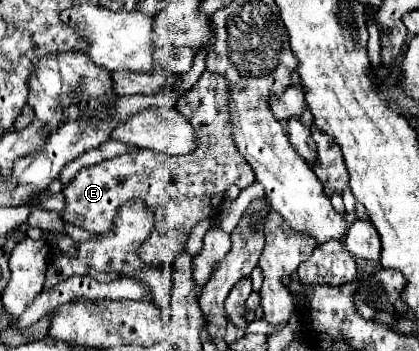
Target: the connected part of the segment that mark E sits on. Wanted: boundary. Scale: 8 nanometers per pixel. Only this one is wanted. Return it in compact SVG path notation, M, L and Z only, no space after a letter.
M205 70L189 94L177 102L177 110L181 110L195 130L197 148L187 156L165 156L141 150L79 170L79 174L63 186L65 210L61 218L91 234L109 234L113 232L115 212L125 206L125 200L139 200L153 212L155 222L153 232L139 246L137 254L147 266L161 270L173 268L177 254L185 248L183 242L189 238L191 228L205 218L217 220L215 216L221 214L227 186L235 184L247 188L255 182L253 170L249 170L249 164L233 146L227 100L225 78Z

